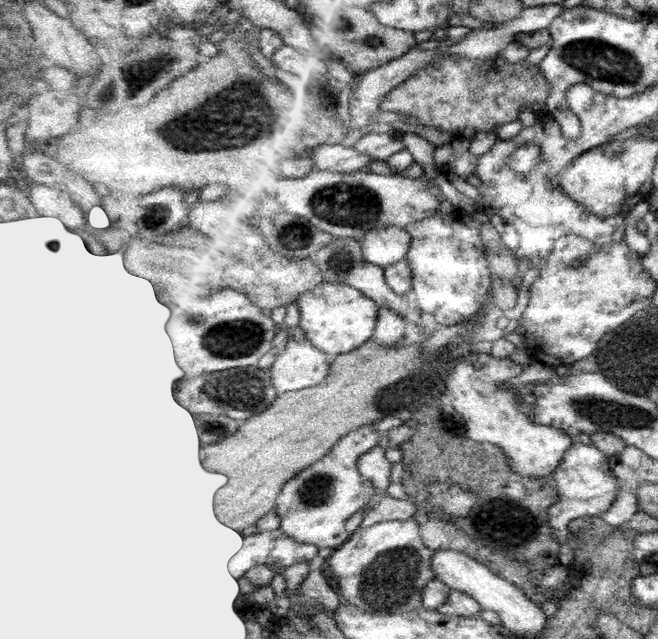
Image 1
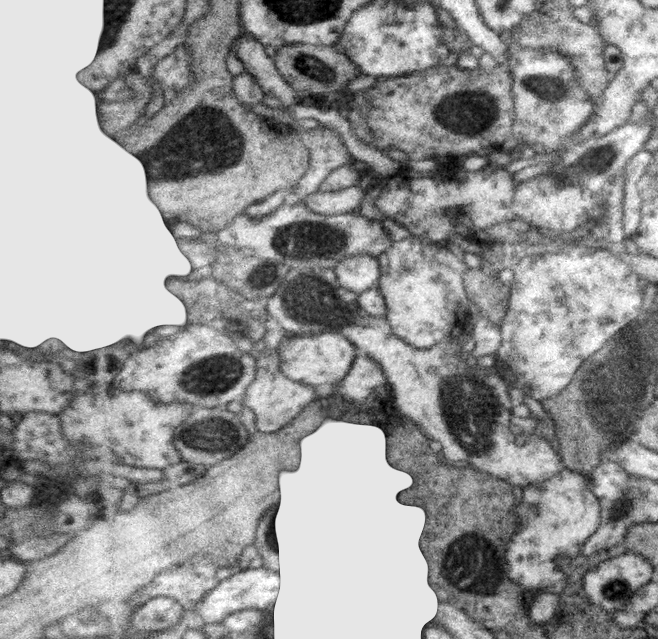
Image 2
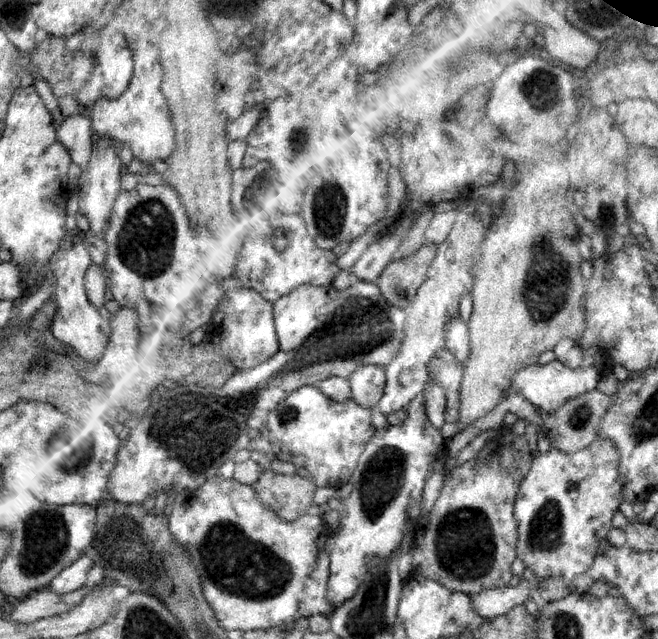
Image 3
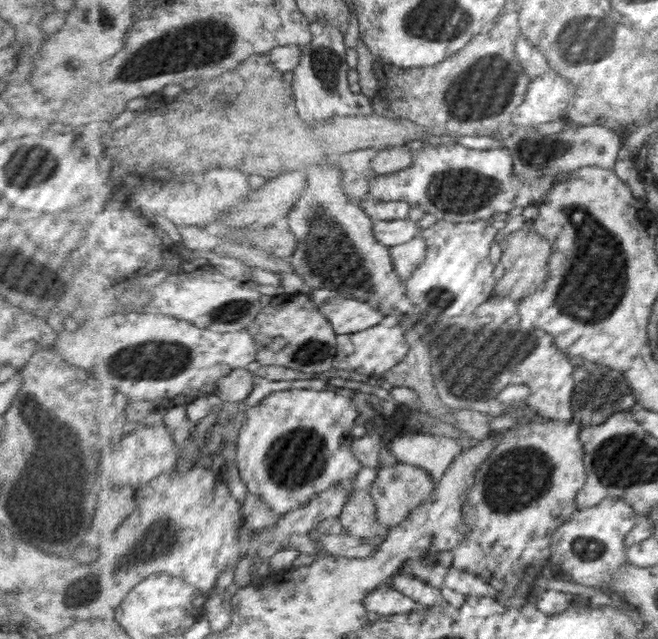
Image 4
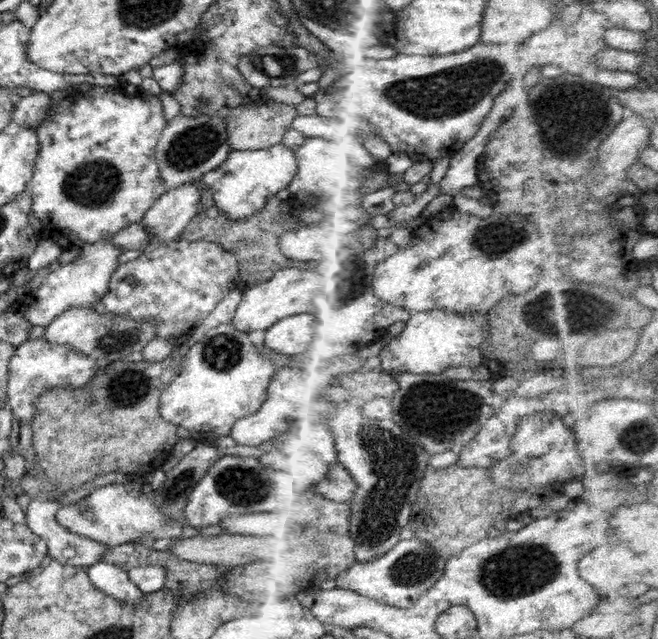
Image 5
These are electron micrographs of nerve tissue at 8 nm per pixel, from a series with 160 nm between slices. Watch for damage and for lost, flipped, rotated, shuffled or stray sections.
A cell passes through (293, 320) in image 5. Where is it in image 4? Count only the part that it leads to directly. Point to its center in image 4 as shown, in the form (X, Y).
(351, 316)

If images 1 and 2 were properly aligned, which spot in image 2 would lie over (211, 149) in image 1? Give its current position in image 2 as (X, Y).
(175, 181)

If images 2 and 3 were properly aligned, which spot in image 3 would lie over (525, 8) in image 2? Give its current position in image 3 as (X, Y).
(544, 632)

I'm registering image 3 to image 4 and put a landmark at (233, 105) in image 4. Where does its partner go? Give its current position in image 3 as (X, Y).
(537, 295)

